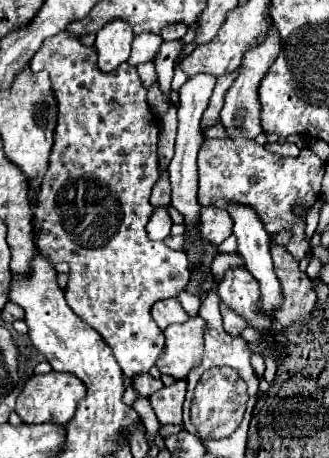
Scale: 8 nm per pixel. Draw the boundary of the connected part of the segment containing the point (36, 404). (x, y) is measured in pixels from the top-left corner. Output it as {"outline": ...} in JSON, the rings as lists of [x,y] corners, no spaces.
{"outline":[[[50,372],[50,374],[42,374],[42,376],[32,376],[26,380],[24,388],[18,394],[16,400],[16,412],[22,418],[22,422],[26,424],[44,424],[44,422],[54,422],[54,424],[68,424],[68,420],[72,420],[78,400],[84,398],[84,384],[72,376],[72,374],[64,374],[64,372]]]}

